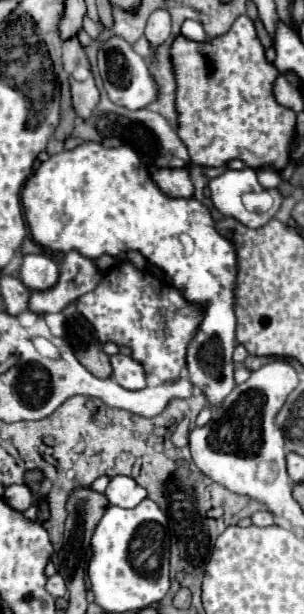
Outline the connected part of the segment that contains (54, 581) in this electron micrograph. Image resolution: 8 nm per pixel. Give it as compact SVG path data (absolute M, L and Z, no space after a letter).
M54 575L54 577L50 577L48 579L48 583L46 583L46 589L54 595L54 597L64 597L66 595L66 583L64 583L64 579L62 579L62 575Z

